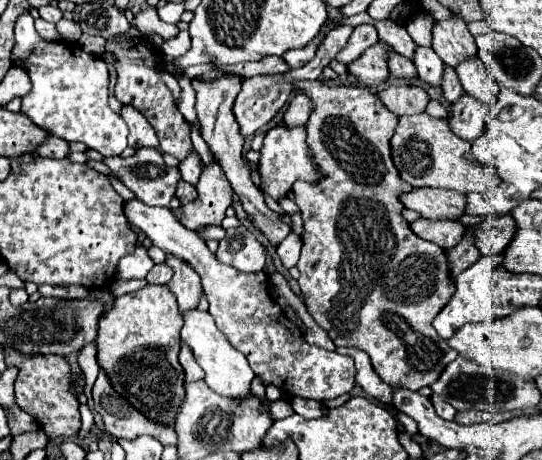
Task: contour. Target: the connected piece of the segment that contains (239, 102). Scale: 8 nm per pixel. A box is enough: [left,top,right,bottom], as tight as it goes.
[233,75,291,137]

